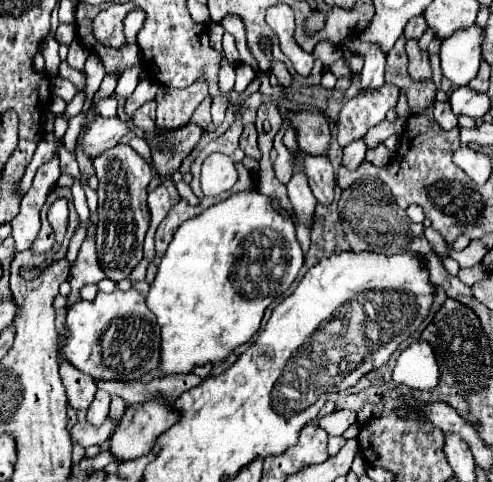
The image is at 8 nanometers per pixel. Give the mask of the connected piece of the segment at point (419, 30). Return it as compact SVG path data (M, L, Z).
M417 15L417 17L413 17L413 19L407 23L403 35L405 35L405 39L419 39L425 29L427 29L427 25L425 25L423 15Z

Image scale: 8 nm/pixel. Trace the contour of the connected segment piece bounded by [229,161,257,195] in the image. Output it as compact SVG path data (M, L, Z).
M235 163L235 167L237 167L237 173L239 173L239 181L235 183L235 187L229 191L231 195L237 191L253 191L253 189L257 189L257 179L255 179L255 173L253 173L253 177L251 177L251 171L249 169L245 169L243 167L243 163Z

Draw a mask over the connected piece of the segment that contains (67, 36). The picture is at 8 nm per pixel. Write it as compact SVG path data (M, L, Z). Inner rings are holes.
M59 23L55 35L57 35L57 41L61 45L69 45L73 41L73 27L69 23Z

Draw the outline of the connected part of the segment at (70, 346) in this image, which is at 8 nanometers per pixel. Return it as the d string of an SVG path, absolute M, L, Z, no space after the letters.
M115 289L113 293L99 291L93 301L77 301L71 305L63 333L59 335L57 359L69 361L95 381L135 381L145 373L155 373L159 367L161 335L159 325L143 299L145 297L135 289Z

